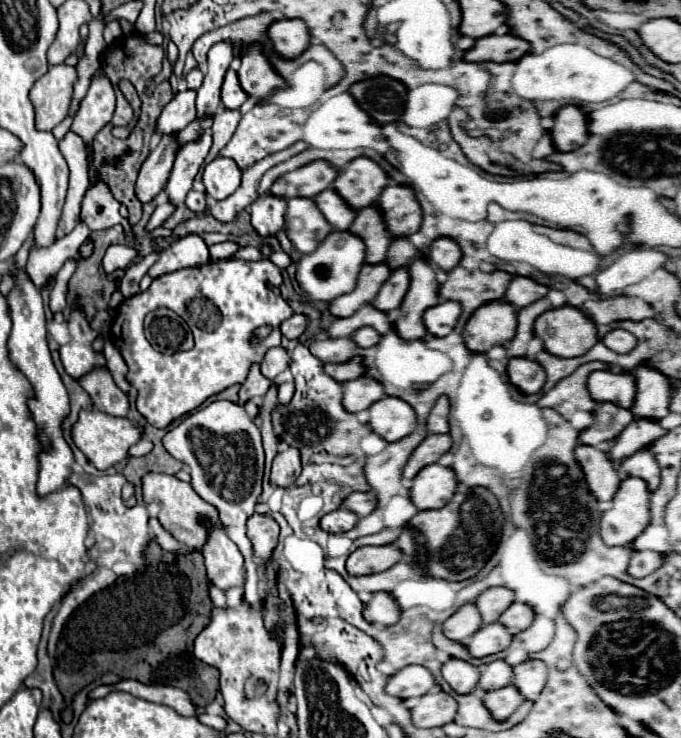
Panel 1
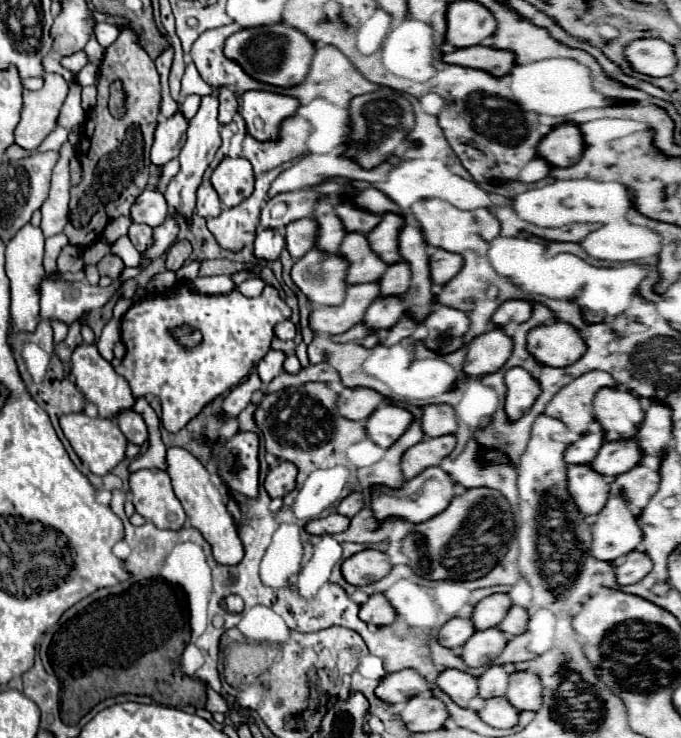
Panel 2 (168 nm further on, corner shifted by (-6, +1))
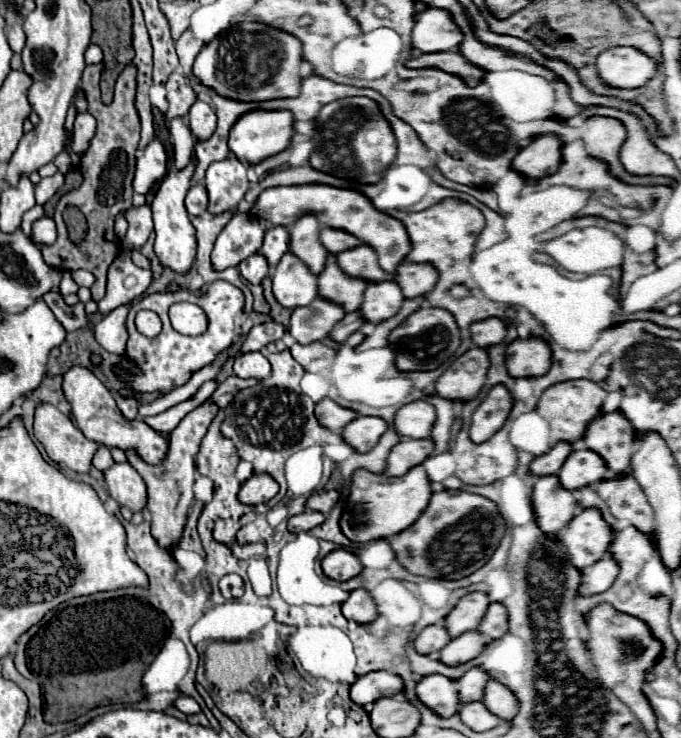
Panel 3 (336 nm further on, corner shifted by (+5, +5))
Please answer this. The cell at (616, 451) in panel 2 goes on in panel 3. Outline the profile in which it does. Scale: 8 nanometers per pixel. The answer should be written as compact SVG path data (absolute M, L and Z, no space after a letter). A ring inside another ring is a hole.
M572 451L558 471L558 481L562 489L576 491L604 479L606 473L604 463L600 463L592 451Z

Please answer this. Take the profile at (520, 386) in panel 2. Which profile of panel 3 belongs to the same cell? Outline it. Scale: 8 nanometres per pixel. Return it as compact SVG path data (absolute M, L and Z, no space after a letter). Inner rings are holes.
M504 385L492 387L488 397L480 403L480 407L472 415L470 439L472 443L488 441L498 429L502 429L512 409L512 397L504 391Z

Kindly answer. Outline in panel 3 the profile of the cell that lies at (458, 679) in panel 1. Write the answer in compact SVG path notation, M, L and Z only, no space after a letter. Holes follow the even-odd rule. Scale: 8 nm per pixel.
M428 675L416 685L418 699L438 717L446 719L458 713L460 701L456 699L456 685L444 675Z

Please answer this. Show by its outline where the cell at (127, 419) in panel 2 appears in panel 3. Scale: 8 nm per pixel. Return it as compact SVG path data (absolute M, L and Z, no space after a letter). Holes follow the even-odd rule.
M196 407L192 413L188 413L178 427L172 431L170 439L170 453L166 457L166 465L148 465L142 459L136 459L136 451L126 451L128 463L136 467L136 471L142 475L146 487L148 487L148 513L150 513L150 533L156 539L158 547L166 549L168 553L174 551L174 547L180 543L186 521L188 521L188 507L194 499L192 485L194 485L194 459L198 455L200 439L204 437L204 431L208 429L208 423L212 421L212 415L218 413L218 407Z

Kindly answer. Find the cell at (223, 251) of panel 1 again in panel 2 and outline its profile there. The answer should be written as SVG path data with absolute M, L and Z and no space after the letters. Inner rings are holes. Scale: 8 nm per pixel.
M193 259L189 263L185 263L179 271L177 271L177 279L195 279L199 275L199 269L201 269L201 261L199 259Z

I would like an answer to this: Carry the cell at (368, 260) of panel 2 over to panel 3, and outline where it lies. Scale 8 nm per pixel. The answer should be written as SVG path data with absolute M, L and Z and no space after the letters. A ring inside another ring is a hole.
M334 255L328 257L326 269L318 275L318 295L330 303L336 303L344 309L344 313L352 313L360 307L362 295L366 291L366 283L356 283L356 279L348 279L336 267Z

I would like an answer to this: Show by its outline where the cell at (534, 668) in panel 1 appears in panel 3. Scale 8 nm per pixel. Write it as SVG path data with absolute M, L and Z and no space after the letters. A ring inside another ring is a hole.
M490 679L486 683L482 703L490 709L490 713L494 713L498 719L504 719L504 721L510 721L518 713L516 695L508 687L504 687L502 683L498 683L494 679Z

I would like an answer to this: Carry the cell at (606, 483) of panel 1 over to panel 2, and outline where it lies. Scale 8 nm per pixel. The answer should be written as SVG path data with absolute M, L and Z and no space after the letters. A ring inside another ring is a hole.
M569 465L567 479L571 483L571 495L583 515L599 513L611 491L611 479L591 469L591 465Z

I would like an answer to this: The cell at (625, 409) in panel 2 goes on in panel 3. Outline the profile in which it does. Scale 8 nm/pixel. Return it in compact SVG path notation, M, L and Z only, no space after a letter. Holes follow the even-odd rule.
M618 411L602 415L600 419L594 419L592 427L588 427L588 435L584 435L586 447L598 453L604 459L606 467L618 479L628 475L630 471L634 439L636 439L636 433L630 421Z

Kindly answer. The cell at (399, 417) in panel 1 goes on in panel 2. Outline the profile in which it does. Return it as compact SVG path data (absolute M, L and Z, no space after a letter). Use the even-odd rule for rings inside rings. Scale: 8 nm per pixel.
M385 403L371 413L371 417L365 423L365 429L371 441L387 449L409 429L411 423L413 423L411 411L399 405Z

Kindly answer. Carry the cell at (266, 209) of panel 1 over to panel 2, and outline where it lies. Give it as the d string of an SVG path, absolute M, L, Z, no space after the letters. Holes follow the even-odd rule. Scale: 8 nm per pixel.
M259 229L255 237L255 255L267 261L273 261L279 257L279 253L285 247L285 237L281 235L279 229Z

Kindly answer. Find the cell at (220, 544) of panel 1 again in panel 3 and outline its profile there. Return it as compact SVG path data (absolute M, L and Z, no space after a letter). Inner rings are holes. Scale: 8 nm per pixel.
M72 367L64 375L62 389L64 389L64 399L72 405L72 417L86 439L90 439L98 445L104 445L108 449L112 449L112 447L118 447L122 451L134 449L138 453L138 457L150 465L158 465L164 461L164 457L168 453L166 439L162 435L158 435L156 431L152 431L140 419L136 419L136 421L124 419L122 411L116 407L116 401L112 399L110 391L104 387L104 383L90 369Z

